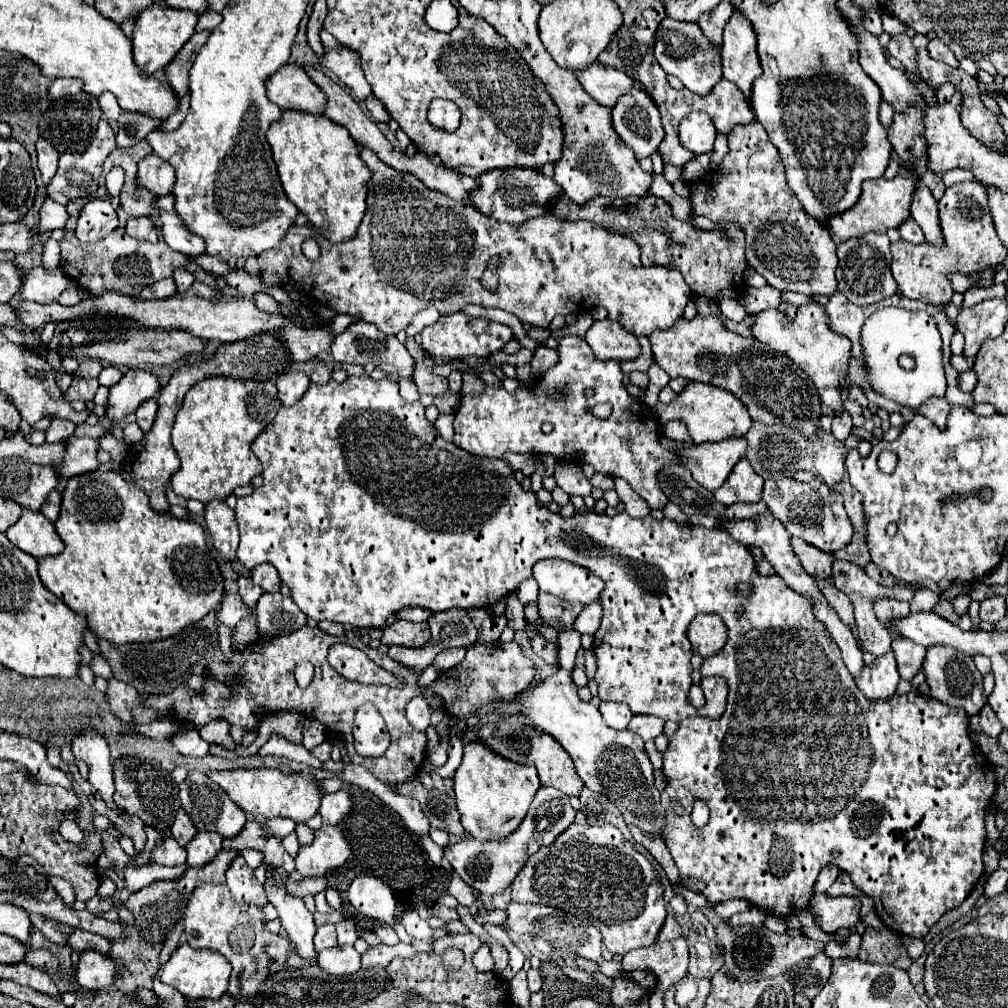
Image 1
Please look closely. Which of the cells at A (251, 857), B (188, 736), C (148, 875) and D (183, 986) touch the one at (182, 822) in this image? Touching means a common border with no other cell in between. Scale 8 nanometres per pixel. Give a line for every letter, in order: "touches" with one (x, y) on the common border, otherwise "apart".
A: apart
B: apart
C: apart
D: apart

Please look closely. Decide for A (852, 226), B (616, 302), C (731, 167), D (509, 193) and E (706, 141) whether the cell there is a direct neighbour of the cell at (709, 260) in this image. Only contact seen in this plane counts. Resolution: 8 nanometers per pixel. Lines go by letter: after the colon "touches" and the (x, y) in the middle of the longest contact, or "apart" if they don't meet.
A: apart
B: touches (634, 240)
C: touches (743, 238)
D: touches (554, 203)
E: apart

